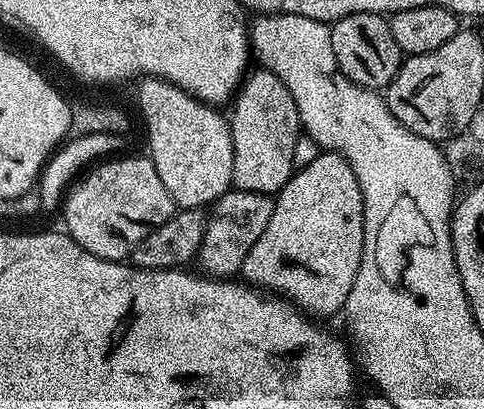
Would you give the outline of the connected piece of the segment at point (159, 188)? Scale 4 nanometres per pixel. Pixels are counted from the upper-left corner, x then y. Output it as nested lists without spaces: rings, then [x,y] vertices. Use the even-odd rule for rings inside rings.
[[[148,155],[124,156],[109,158],[90,167],[84,173],[85,180],[78,179],[75,186],[68,189],[63,200],[64,231],[79,246],[83,246],[83,250],[95,254],[100,260],[121,262],[132,257],[135,246],[139,246],[139,242],[143,242],[143,238],[147,238],[147,234],[151,234],[159,225],[167,222],[167,218],[175,211],[171,194],[167,194],[167,186],[163,186],[153,161],[149,159]]]

